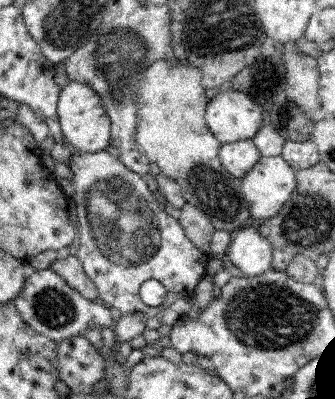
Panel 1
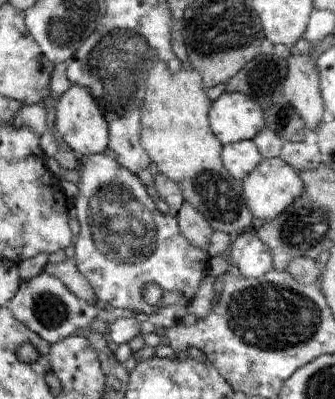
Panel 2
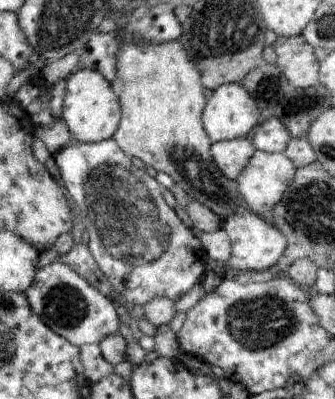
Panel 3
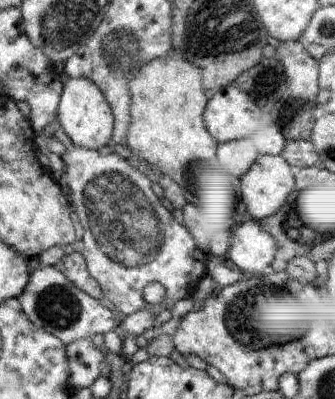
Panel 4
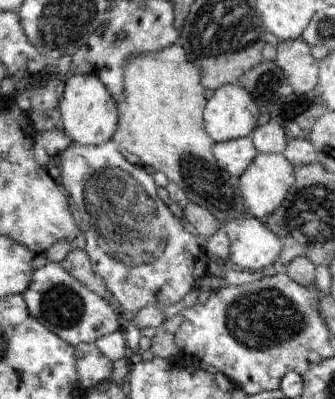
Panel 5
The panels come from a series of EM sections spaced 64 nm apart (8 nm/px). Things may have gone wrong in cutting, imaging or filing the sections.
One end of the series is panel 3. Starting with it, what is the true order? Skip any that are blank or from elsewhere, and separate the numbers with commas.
3, 5, 4, 1, 2

